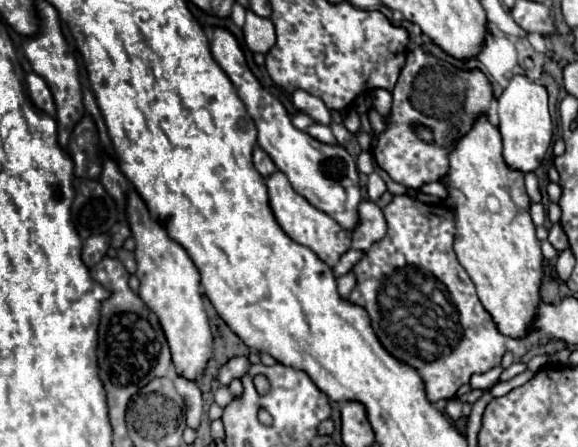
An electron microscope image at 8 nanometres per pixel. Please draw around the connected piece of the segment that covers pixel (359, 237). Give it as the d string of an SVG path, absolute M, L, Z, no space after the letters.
M363 201L359 205L359 225L353 231L353 249L367 251L373 243L383 239L387 233L387 221L383 211L373 201Z

